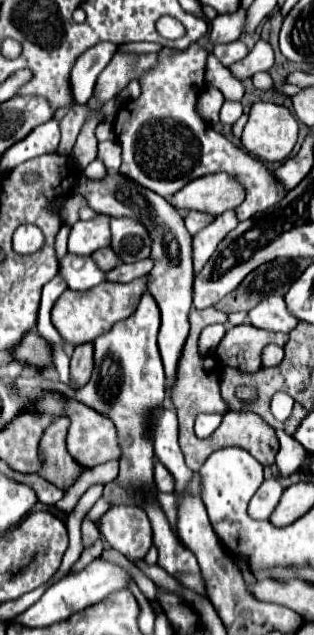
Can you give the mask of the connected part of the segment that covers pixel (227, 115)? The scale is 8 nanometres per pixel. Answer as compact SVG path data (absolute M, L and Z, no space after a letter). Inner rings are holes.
M231 100L223 102L223 108L221 108L221 122L223 124L235 124L241 114L243 114L241 102L231 102Z

